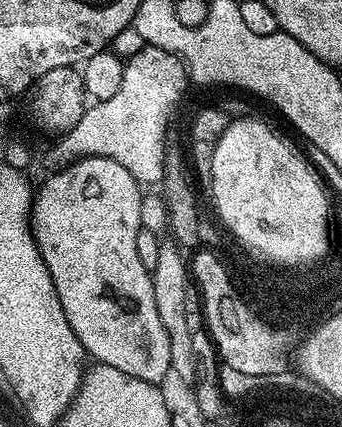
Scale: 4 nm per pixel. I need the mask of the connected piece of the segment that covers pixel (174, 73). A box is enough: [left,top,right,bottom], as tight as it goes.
[46,44,188,186]

